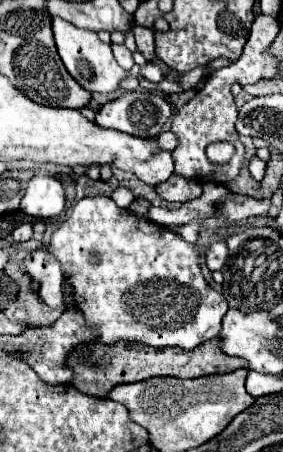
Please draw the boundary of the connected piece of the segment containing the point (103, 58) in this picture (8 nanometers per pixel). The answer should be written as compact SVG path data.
M62 18L52 20L52 30L54 30L54 40L58 46L58 54L70 72L70 76L88 92L100 92L100 94L110 94L120 88L120 82L128 78L128 72L118 66L118 62L112 56L112 50L108 44L100 42L96 32L90 30L80 30L72 26L70 22Z

